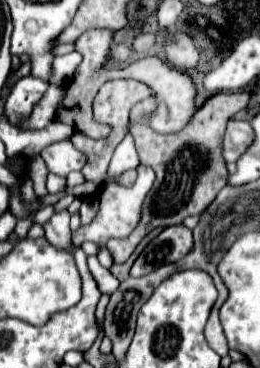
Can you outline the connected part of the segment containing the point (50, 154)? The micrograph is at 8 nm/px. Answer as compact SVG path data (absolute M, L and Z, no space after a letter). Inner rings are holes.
M70 139L54 142L41 151L49 172L67 176L73 170L81 170L87 162L87 156L73 146Z

